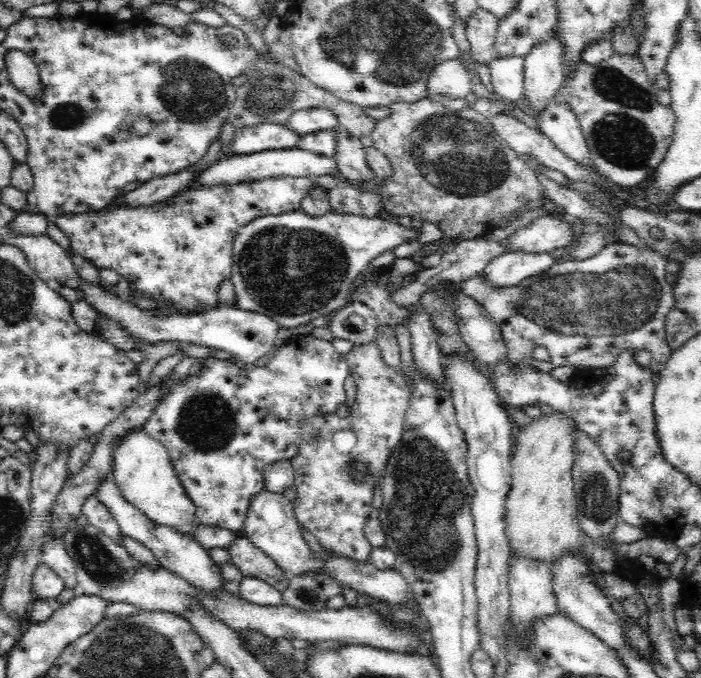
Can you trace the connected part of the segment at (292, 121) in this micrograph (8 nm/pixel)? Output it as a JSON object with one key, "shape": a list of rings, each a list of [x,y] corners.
{"shape":[[[310,108],[294,112],[284,125],[300,135],[307,135],[320,130],[333,129],[340,124],[332,111]]]}

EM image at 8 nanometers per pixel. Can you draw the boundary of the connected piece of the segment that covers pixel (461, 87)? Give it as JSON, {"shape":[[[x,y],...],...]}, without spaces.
{"shape":[[[458,59],[441,62],[430,70],[426,78],[426,96],[439,101],[444,95],[448,99],[465,98],[472,93],[470,77]]]}

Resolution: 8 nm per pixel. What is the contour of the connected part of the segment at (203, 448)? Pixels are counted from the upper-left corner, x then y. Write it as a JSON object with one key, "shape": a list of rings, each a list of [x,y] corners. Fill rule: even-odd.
{"shape":[[[313,335],[303,338],[296,344],[296,342],[278,348],[264,363],[245,365],[239,364],[235,360],[220,360],[218,358],[206,358],[202,361],[196,362],[191,373],[183,379],[174,382],[172,386],[165,388],[165,394],[158,400],[158,404],[154,406],[152,414],[146,418],[143,424],[145,431],[154,439],[158,440],[164,449],[168,452],[169,460],[172,462],[176,477],[186,493],[186,497],[194,504],[194,522],[200,523],[209,527],[220,527],[229,531],[238,531],[243,528],[244,518],[250,506],[250,498],[260,492],[264,486],[263,472],[266,464],[280,460],[291,461],[292,458],[298,456],[300,444],[304,442],[302,437],[303,424],[307,423],[314,417],[323,417],[326,415],[335,415],[338,409],[346,404],[346,391],[344,390],[344,383],[349,377],[349,367],[344,355],[336,352],[333,342],[321,340]]]}

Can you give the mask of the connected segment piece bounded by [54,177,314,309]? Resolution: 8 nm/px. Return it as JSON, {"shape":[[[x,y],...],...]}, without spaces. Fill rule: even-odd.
{"shape":[[[272,177],[261,181],[252,181],[249,183],[240,183],[233,185],[216,185],[213,187],[206,187],[204,185],[197,185],[195,189],[184,189],[178,191],[166,200],[160,201],[159,203],[153,204],[152,206],[140,205],[139,207],[132,208],[128,205],[120,205],[115,209],[100,209],[99,211],[90,211],[85,213],[68,214],[64,213],[54,218],[54,221],[60,227],[60,230],[68,238],[68,251],[76,256],[83,256],[84,258],[91,260],[94,266],[98,268],[113,268],[120,276],[129,276],[130,282],[129,287],[131,290],[137,290],[139,294],[143,294],[145,300],[151,300],[152,303],[158,303],[158,300],[169,300],[170,303],[174,303],[176,307],[180,309],[190,309],[191,307],[214,307],[218,302],[218,295],[216,295],[216,288],[220,282],[229,280],[231,276],[231,268],[233,265],[233,242],[236,233],[239,228],[242,228],[245,224],[268,215],[278,215],[282,212],[292,212],[292,210],[300,210],[301,202],[304,196],[308,194],[310,186],[314,183],[312,178],[308,177]]]}

